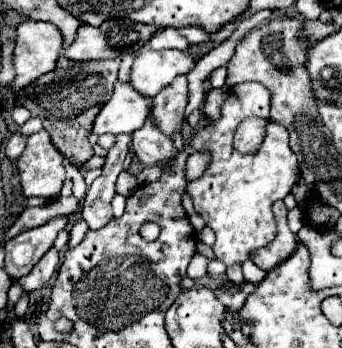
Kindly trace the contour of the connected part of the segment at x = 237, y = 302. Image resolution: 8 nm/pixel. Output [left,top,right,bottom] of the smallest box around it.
[214,281,258,313]

